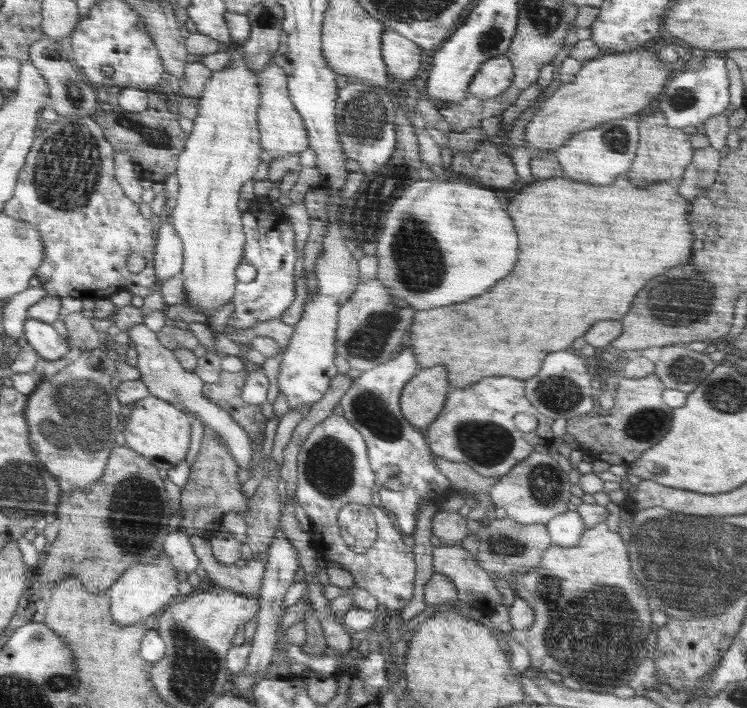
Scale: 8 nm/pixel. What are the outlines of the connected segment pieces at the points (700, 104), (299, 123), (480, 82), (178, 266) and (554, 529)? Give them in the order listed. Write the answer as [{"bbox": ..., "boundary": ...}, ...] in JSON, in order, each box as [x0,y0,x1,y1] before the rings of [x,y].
[{"bbox":[653,54,730,129],"boundary":[[[724,54],[705,56],[699,69],[689,69],[674,77],[670,84],[657,99],[653,107],[666,115],[667,125],[670,128],[683,129],[688,126],[698,126],[712,118],[714,115],[723,114],[730,103],[728,87],[728,68]]]},{"bbox":[259,64,308,158],"boundary":[[[277,64],[268,65],[260,76],[264,76],[264,108],[259,108],[260,140],[264,150],[270,156],[285,158],[290,154],[299,154],[308,148],[308,132],[304,128],[303,118],[296,112],[291,100],[290,89],[287,87],[287,73]]]},{"bbox":[468,55,514,100],"boundary":[[[506,55],[486,60],[469,84],[468,93],[487,100],[502,95],[513,83],[514,65]]]},{"bbox":[155,218,183,284],"boundary":[[[167,218],[160,219],[159,242],[156,243],[155,252],[155,275],[160,279],[161,284],[167,278],[175,277],[183,267],[183,243],[180,242],[180,238],[178,238],[178,234],[176,234],[172,225],[171,220]]]},{"bbox":[546,510,585,548],"boundary":[[[568,510],[564,514],[559,514],[546,525],[550,530],[552,544],[564,548],[578,544],[585,531],[582,517],[577,511]]]}]

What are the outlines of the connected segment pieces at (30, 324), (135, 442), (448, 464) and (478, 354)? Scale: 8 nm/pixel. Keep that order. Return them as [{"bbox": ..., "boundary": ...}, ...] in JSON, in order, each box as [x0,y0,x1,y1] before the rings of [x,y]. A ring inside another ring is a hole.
[{"bbox":[25,318,69,360],"boundary":[[[29,318],[25,330],[26,338],[30,342],[30,349],[40,353],[43,358],[60,360],[66,354],[69,354],[69,342],[62,338],[62,335],[54,328],[52,323],[37,318]]]},{"bbox":[124,396,190,470],"boundary":[[[147,396],[134,403],[135,409],[124,419],[125,445],[151,461],[157,469],[168,470],[185,458],[190,444],[190,418],[160,397]]]},{"bbox":[431,453,497,526],"boundary":[[[431,453],[432,460],[444,476],[451,481],[452,488],[460,493],[467,492],[475,498],[479,505],[473,508],[467,518],[474,526],[478,526],[486,521],[486,512],[488,507],[493,504],[489,491],[491,490],[497,478],[480,476],[471,466],[464,463],[455,463]]]},{"bbox":[400,176,694,431],"boundary":[[[626,176],[616,178],[620,178],[620,180],[616,180],[616,184],[612,184],[612,186],[592,186],[592,184],[584,184],[584,182],[567,177],[525,182],[524,190],[508,206],[508,212],[512,212],[512,220],[516,220],[516,228],[520,228],[520,252],[524,252],[524,256],[520,256],[520,268],[516,268],[516,272],[512,272],[512,276],[508,276],[508,280],[500,280],[500,284],[496,284],[496,288],[492,288],[492,292],[486,292],[484,296],[472,298],[464,304],[452,304],[452,308],[431,308],[426,312],[416,311],[415,323],[412,324],[409,336],[406,338],[406,345],[413,348],[420,369],[403,388],[400,402],[405,419],[414,428],[423,431],[432,423],[432,420],[436,420],[436,416],[439,416],[445,407],[444,402],[448,401],[446,396],[449,396],[456,388],[478,384],[478,380],[484,380],[486,376],[516,376],[516,379],[520,380],[532,379],[537,376],[548,353],[566,350],[576,338],[580,338],[584,332],[590,330],[601,320],[622,319],[631,310],[632,298],[646,286],[646,282],[650,278],[654,278],[656,274],[662,274],[670,266],[678,266],[692,258],[694,236],[688,226],[688,200],[681,197],[678,183],[674,180],[662,181],[652,184],[650,188],[636,188],[634,184],[630,184],[630,180]],[[474,346],[480,346],[480,348],[474,350]],[[436,364],[446,364],[448,372],[452,372],[452,378],[446,374],[446,366],[436,366]]]}]

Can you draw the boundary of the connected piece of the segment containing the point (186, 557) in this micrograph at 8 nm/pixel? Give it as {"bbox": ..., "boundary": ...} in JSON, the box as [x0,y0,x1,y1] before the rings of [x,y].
{"bbox":[163,528,199,573],"boundary":[[[183,528],[167,535],[163,552],[169,556],[176,571],[190,573],[196,571],[199,564],[198,557],[195,555],[192,543],[189,539],[190,534]]]}

